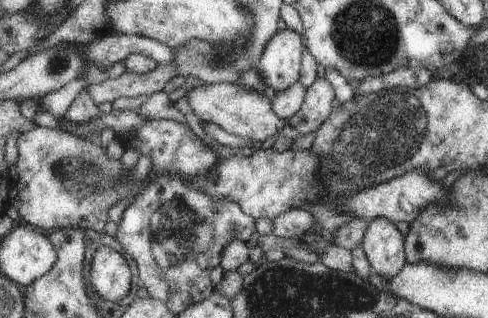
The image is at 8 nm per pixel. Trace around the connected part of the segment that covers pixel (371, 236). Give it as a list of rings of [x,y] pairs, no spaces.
[[[384,216],[369,221],[361,245],[374,271],[386,279],[397,275],[408,263],[402,233]]]

